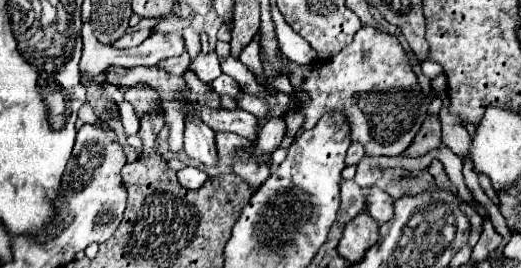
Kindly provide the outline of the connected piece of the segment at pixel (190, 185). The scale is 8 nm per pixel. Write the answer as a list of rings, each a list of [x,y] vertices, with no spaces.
[[[185,167],[185,169],[177,171],[177,177],[185,189],[197,189],[197,187],[201,187],[201,183],[205,183],[207,173],[197,167]]]

